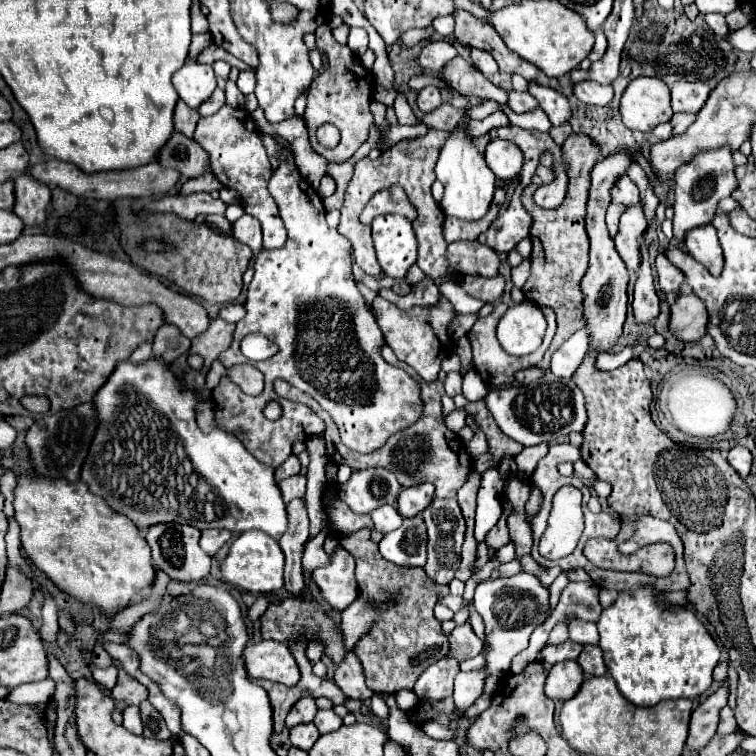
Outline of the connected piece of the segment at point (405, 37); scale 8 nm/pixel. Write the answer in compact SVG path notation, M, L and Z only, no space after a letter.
M432 26L425 29L410 29L401 35L401 41L407 48L412 48L417 45L420 41L429 38L434 33Z

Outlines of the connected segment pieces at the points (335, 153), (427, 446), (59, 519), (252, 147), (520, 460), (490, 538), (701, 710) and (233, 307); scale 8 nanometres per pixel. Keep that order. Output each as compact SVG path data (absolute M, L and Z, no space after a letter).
M319 25L315 29L317 37L317 49L329 57L329 69L323 71L309 87L309 99L305 109L305 121L309 127L309 139L313 149L317 151L315 141L315 129L323 123L333 123L341 131L341 141L335 149L329 151L317 151L331 163L343 163L347 161L369 137L369 127L373 125L373 115L369 111L369 97L371 97L371 81L357 79L355 73L351 73L351 67L355 67L355 55L347 45L341 45L335 41L329 25Z
M279 379L273 383L273 389L279 397L285 397L289 401L297 401L297 403L305 403L309 405L317 415L323 417L323 421L327 423L327 431L323 437L329 437L329 441L335 445L335 449L339 451L339 455L343 457L343 463L347 463L351 469L367 469L367 467L385 467L389 471L395 473L397 481L401 483L401 487L413 487L413 485L419 485L419 483L433 483L435 485L435 495L437 497L455 497L457 491L461 489L461 485L467 481L467 475L471 471L471 457L467 455L467 451L463 449L463 443L461 439L451 433L447 427L445 427L445 421L443 421L443 415L441 415L441 397L445 395L443 391L443 385L441 381L433 381L433 383L427 383L427 389L421 389L421 399L425 403L425 411L423 411L423 417L409 429L393 435L385 447L381 447L379 451L371 453L371 455L363 455L363 453L355 453L355 451L349 451L341 441L339 441L339 431L335 427L335 423L331 421L329 413L323 411L317 401L295 389L291 383Z
M21 475L13 489L15 493L15 519L21 527L21 543L29 559L37 569L41 569L61 591L67 595L95 603L105 611L119 611L129 605L129 599L151 585L155 577L151 549L141 535L141 531L123 515L115 513L99 495L93 495L83 481L63 481L63 479L45 479L39 475Z
M223 105L215 115L199 119L193 139L209 153L211 171L223 183L223 187L235 189L241 195L241 207L245 209L245 213L259 219L263 229L263 247L281 247L287 239L287 231L279 217L275 199L267 191L267 181L273 169L253 119L243 109Z
M541 443L536 446L525 447L514 460L518 466L518 475L524 481L529 480L538 462L547 454L549 445Z
M501 515L499 523L487 533L485 543L487 543L489 549L499 549L499 547L503 547L503 545L509 543L509 529L507 529L507 521L505 521L505 519L507 519L507 517Z
M723 683L717 693L707 697L691 715L691 725L689 725L689 737L687 737L687 747L691 753L699 753L709 739L717 731L719 723L719 711L727 705L727 685Z
M229 303L229 305L223 305L221 311L219 311L219 317L225 319L227 323L237 323L245 317L245 307L241 303Z

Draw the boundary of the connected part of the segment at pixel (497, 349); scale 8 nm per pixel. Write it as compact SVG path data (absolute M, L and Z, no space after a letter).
M495 303L491 315L487 315L487 317L483 317L483 319L477 319L477 323L473 325L473 329L469 331L469 341L471 341L471 347L473 347L473 365L475 365L475 369L479 371L479 375L483 377L483 381L485 381L487 385L495 385L495 387L499 387L499 385L511 385L511 383L513 383L513 371L533 367L533 365L543 357L543 353L547 351L547 347L549 347L549 343L551 343L551 339L553 339L553 335L555 335L555 329L557 329L557 325L555 325L555 313L549 309L549 315L547 315L549 327L547 327L547 333L545 333L545 337L543 337L541 347L539 347L535 353L527 355L527 357L513 357L513 355L509 355L509 353L503 351L503 347L499 345L499 341L497 341L497 337L495 337L497 321L499 321L501 315L505 313L505 309L507 309L505 303Z

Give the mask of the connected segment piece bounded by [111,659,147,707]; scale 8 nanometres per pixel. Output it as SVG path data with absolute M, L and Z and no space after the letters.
M113 659L113 665L119 669L119 679L111 691L111 697L123 707L139 705L141 701L145 701L147 699L147 687L141 685L139 681L135 681L135 677L131 677L129 673L123 673L123 667L119 665L119 661Z

